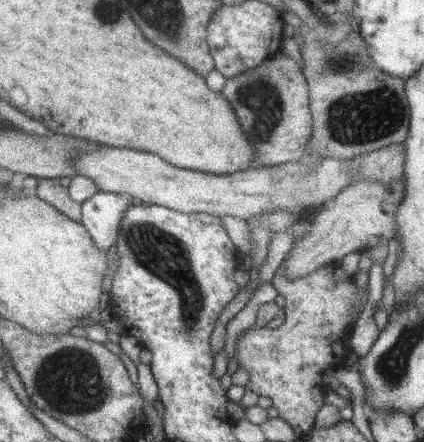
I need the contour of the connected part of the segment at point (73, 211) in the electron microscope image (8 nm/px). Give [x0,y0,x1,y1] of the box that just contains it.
[35,179,81,222]

